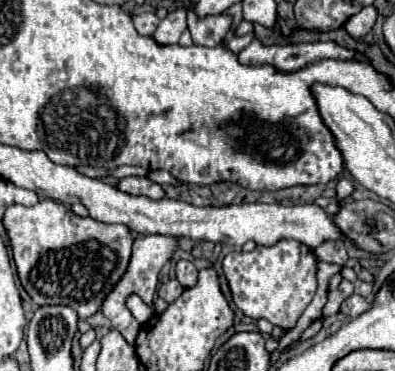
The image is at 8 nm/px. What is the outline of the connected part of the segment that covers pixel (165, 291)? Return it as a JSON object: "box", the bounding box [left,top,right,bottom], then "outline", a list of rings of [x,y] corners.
{"box":[159,279,183,303],"outline":[[[171,279],[169,283],[165,283],[165,285],[159,289],[159,297],[165,299],[167,303],[173,303],[181,293],[183,293],[183,287],[181,287],[181,283],[179,283],[177,279]]]}

